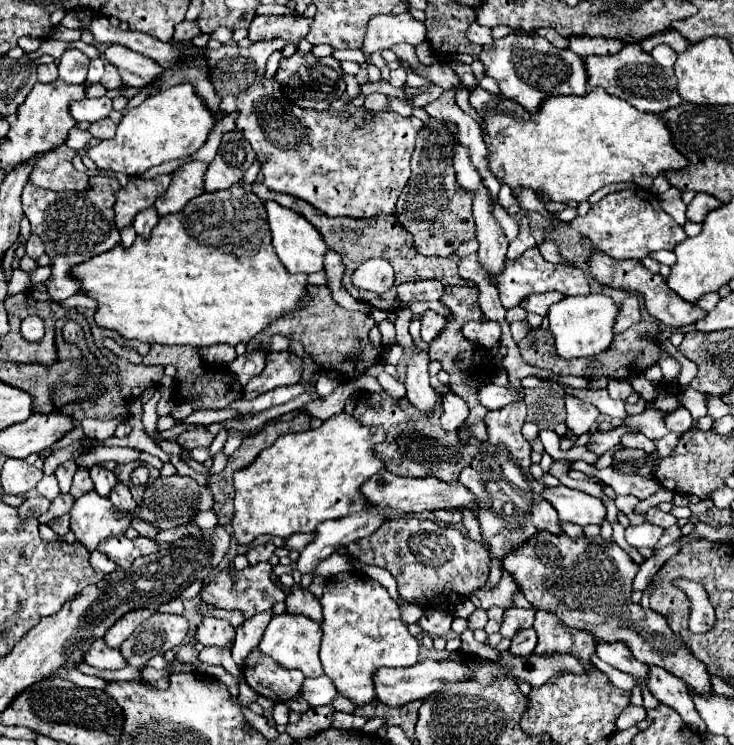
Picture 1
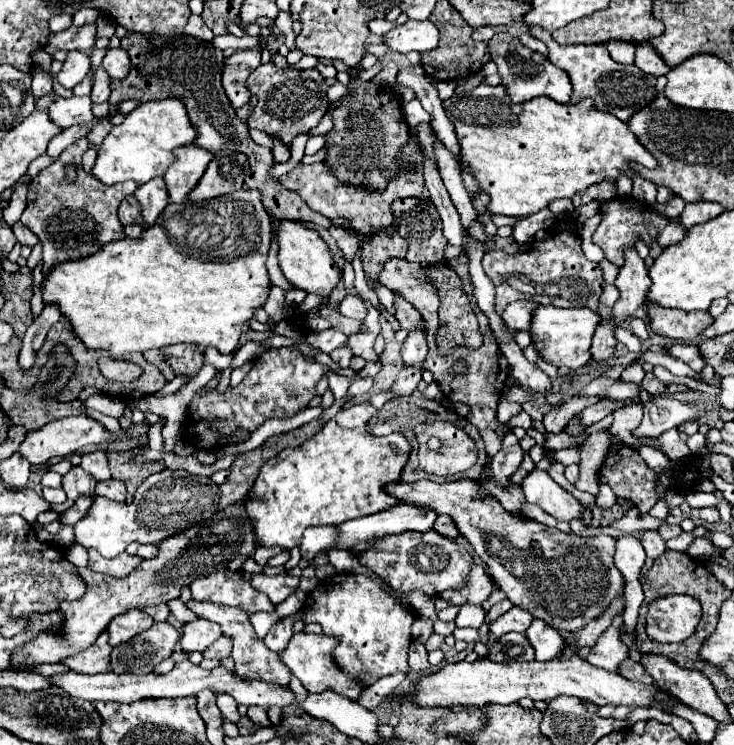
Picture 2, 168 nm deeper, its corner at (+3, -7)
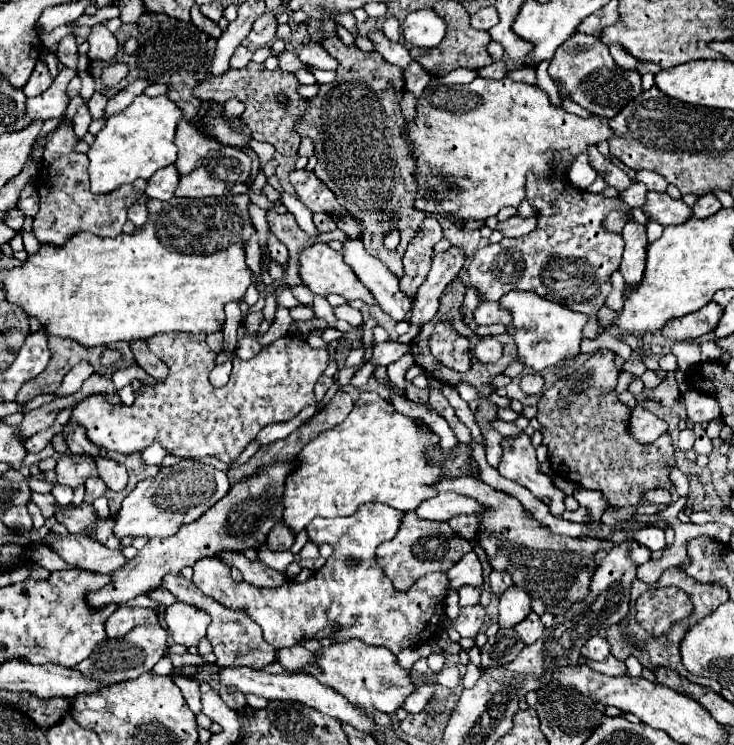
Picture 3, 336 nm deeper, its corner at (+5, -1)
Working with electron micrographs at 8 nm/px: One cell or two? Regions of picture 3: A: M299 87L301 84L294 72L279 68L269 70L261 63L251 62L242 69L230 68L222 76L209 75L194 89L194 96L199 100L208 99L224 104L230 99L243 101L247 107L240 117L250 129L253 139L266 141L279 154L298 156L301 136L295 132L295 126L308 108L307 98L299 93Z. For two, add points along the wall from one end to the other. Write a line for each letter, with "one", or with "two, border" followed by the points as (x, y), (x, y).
A: one

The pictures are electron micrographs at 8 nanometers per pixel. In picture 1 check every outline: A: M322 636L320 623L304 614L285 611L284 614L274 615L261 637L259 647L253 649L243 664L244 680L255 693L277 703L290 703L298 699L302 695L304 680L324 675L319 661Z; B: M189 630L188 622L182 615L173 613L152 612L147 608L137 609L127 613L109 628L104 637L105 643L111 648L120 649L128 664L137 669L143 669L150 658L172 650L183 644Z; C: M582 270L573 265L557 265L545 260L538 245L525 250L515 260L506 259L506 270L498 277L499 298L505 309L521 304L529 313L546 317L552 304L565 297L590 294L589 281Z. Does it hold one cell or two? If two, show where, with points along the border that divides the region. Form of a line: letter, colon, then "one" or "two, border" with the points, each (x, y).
A: two, border (259, 647), (260, 651), (268, 655), (280, 666), (287, 669), (298, 669), (306, 678)
B: two, border (152, 612), (130, 634), (121, 645), (121, 648)
C: two, border (566, 296), (561, 291), (556, 290), (533, 292), (528, 294), (519, 303)

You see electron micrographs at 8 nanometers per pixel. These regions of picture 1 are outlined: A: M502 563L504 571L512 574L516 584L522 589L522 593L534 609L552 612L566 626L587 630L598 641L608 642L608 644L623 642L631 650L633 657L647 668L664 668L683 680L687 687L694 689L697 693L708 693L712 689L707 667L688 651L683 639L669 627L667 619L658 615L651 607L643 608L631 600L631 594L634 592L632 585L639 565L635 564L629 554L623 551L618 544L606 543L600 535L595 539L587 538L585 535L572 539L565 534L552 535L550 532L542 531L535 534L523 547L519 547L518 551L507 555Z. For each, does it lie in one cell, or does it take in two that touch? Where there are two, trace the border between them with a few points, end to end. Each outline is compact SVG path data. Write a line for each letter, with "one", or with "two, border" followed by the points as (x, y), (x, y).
A: one

